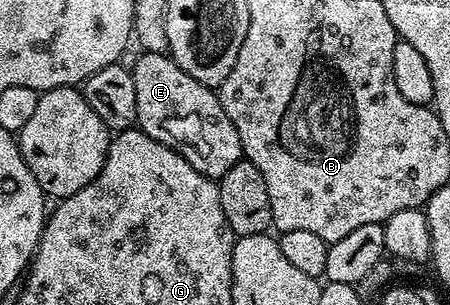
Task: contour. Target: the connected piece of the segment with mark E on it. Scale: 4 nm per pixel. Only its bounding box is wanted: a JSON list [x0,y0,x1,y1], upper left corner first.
[132,51,243,181]

